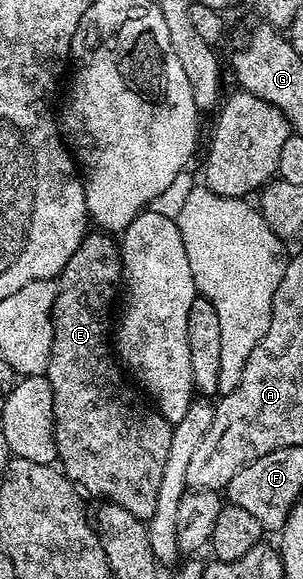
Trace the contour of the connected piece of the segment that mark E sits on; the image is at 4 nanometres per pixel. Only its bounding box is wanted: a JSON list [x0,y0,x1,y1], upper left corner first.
[45,231,173,523]

